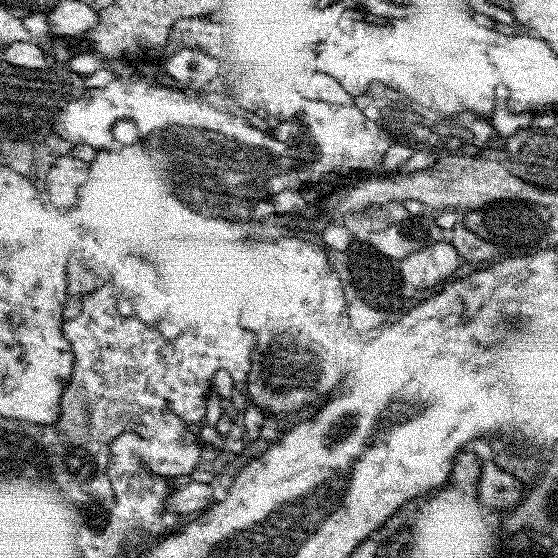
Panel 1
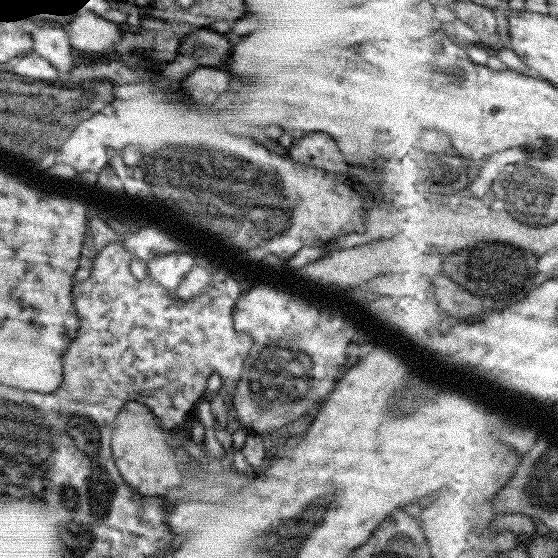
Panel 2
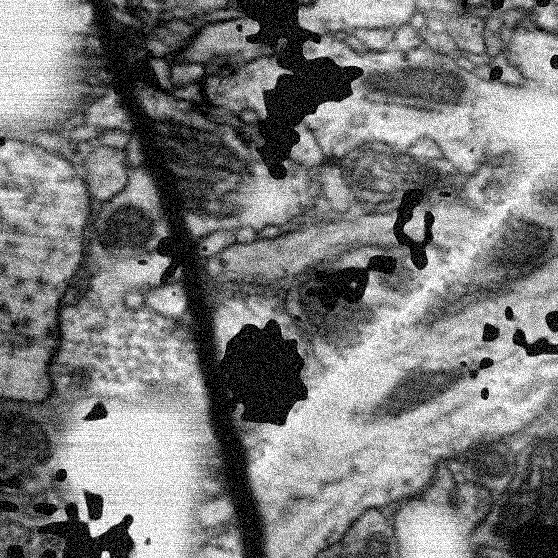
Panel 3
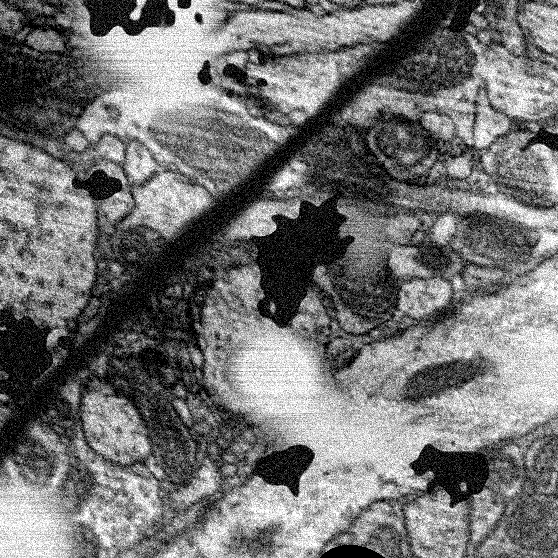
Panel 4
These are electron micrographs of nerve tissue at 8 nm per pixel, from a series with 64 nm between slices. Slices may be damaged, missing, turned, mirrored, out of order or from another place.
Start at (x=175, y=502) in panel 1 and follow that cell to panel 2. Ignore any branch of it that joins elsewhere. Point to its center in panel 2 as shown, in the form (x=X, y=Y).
(x=186, y=517)

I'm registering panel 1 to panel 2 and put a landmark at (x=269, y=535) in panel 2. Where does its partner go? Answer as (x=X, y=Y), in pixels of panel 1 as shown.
(x=286, y=512)

